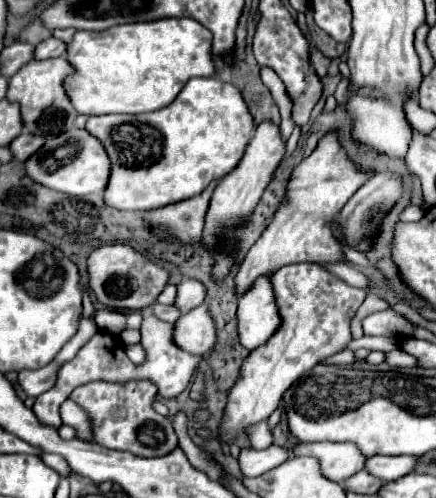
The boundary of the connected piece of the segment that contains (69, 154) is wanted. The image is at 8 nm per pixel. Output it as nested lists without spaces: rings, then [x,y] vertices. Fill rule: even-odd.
[[[70,129],[54,139],[48,139],[26,163],[24,169],[28,177],[48,189],[56,189],[60,193],[68,193],[74,197],[102,193],[110,175],[110,161],[100,141],[92,137],[84,129]]]

